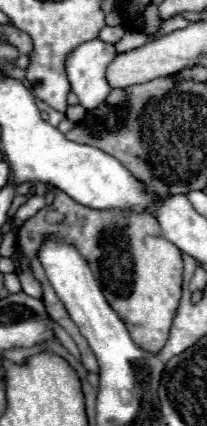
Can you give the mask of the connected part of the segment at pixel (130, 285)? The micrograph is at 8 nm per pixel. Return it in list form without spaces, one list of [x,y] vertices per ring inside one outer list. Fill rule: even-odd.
[[[54,190],[56,200],[50,206],[44,206],[18,230],[18,248],[30,260],[30,268],[36,280],[42,284],[46,312],[56,320],[76,342],[82,364],[88,372],[98,372],[98,362],[92,350],[86,346],[86,340],[80,336],[78,326],[70,320],[64,304],[58,300],[56,292],[50,288],[50,282],[42,274],[42,266],[36,258],[38,244],[46,234],[58,234],[66,242],[74,244],[80,254],[88,260],[96,280],[104,286],[104,296],[118,312],[126,324],[134,344],[156,354],[168,340],[168,330],[174,320],[174,312],[182,292],[182,252],[162,236],[158,218],[152,212],[132,212],[132,210],[90,210],[62,190]],[[50,214],[58,214],[58,220],[50,220]]]

